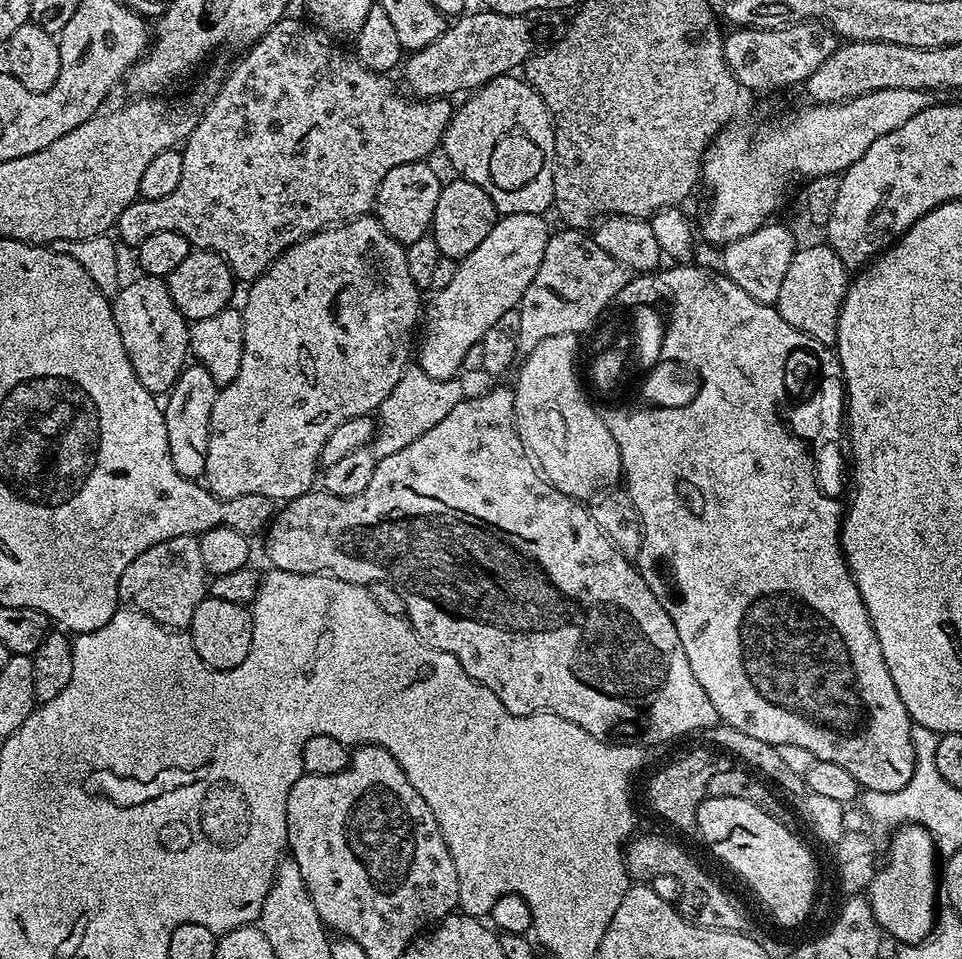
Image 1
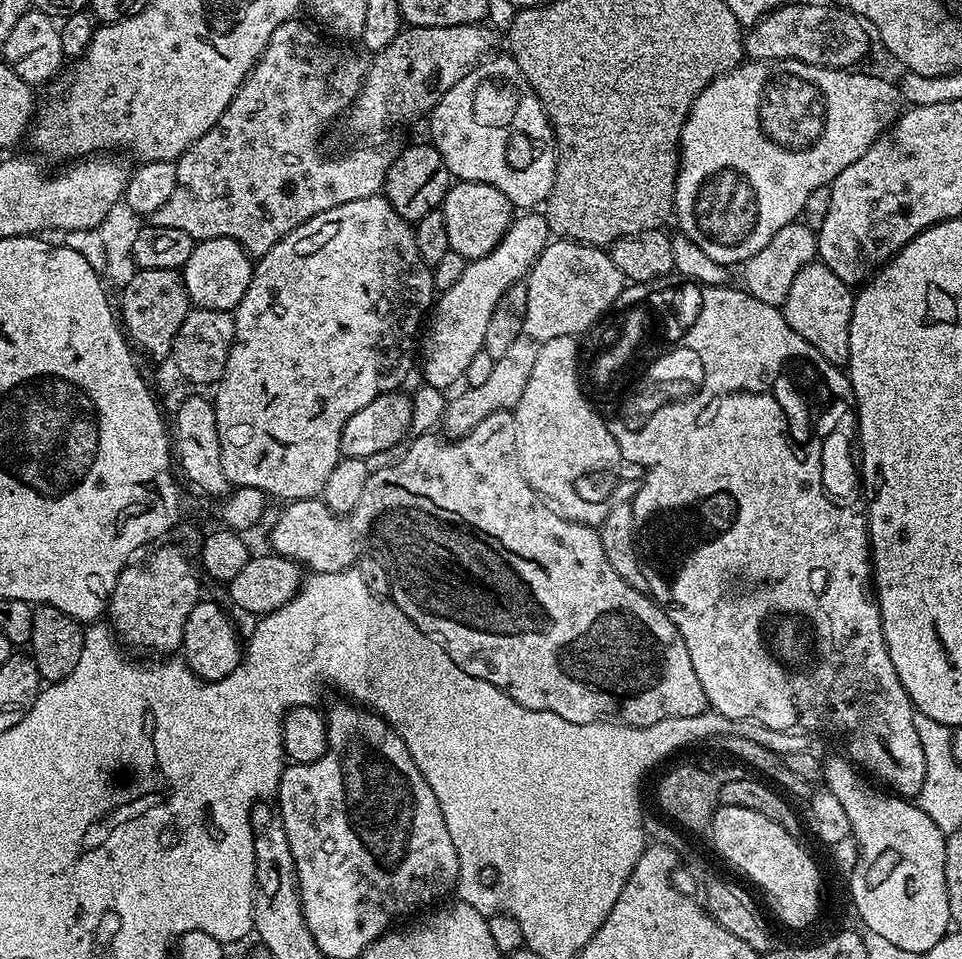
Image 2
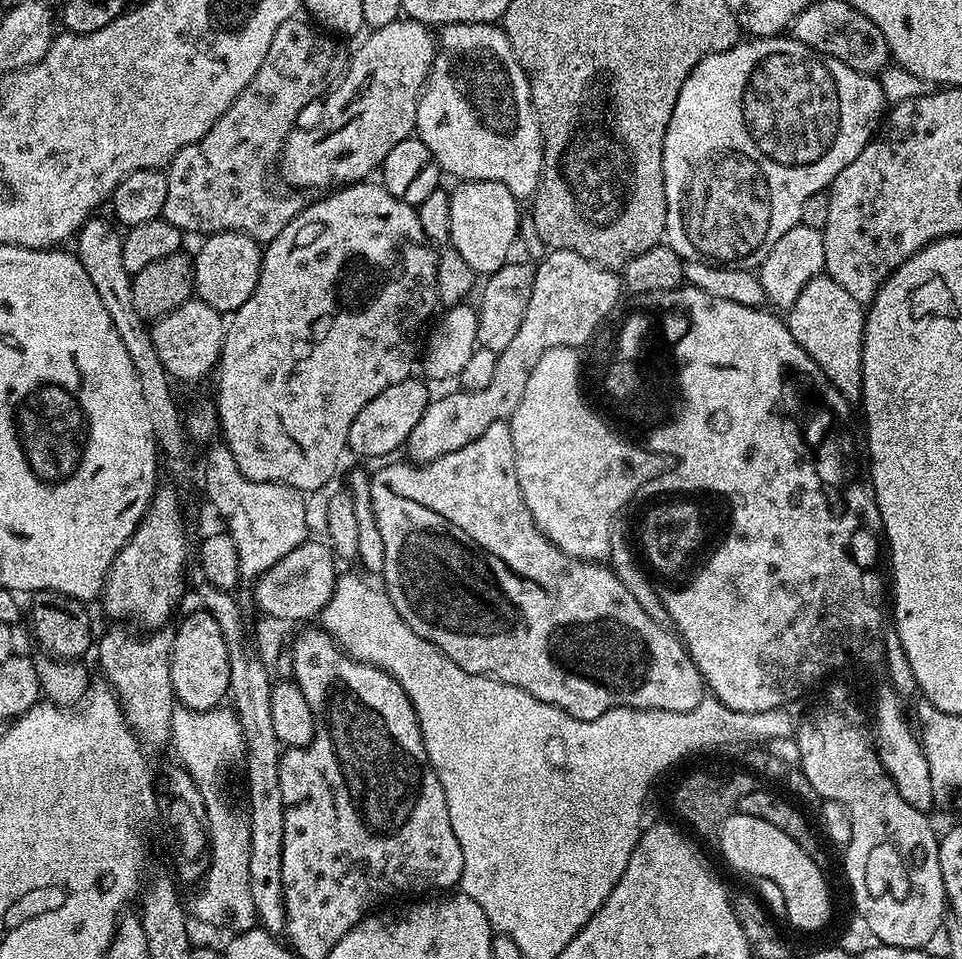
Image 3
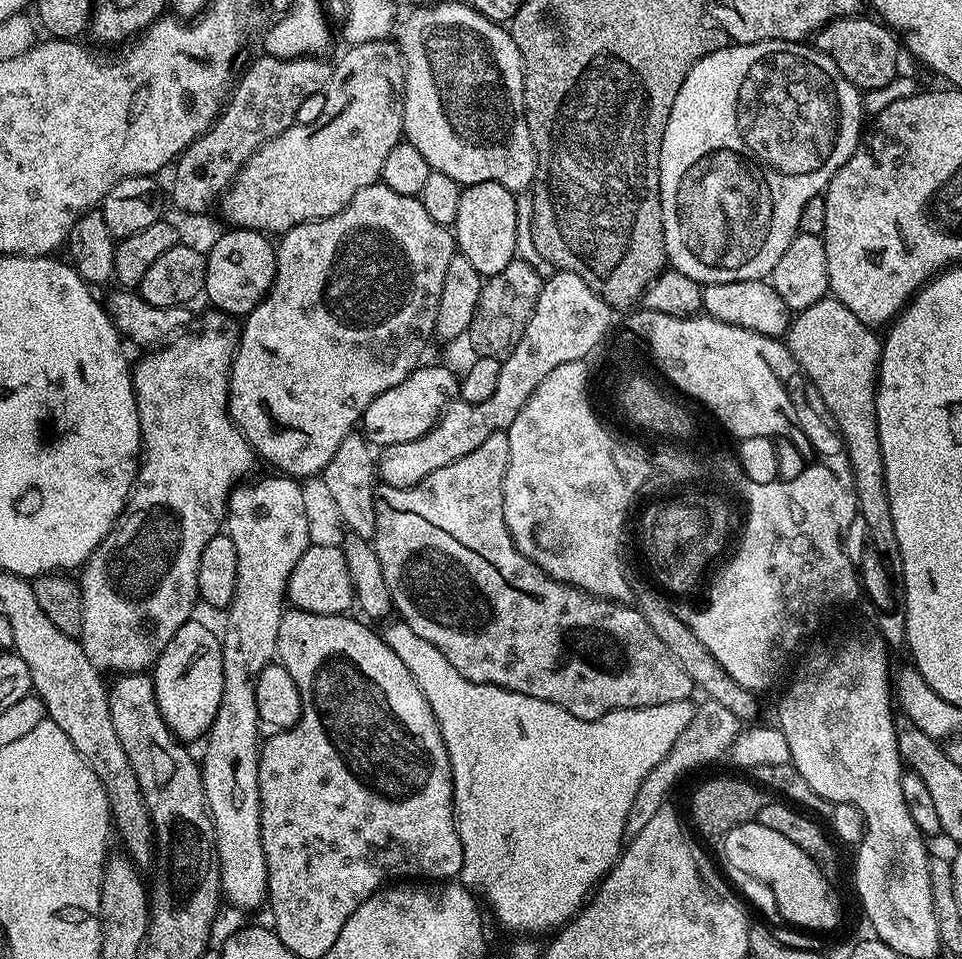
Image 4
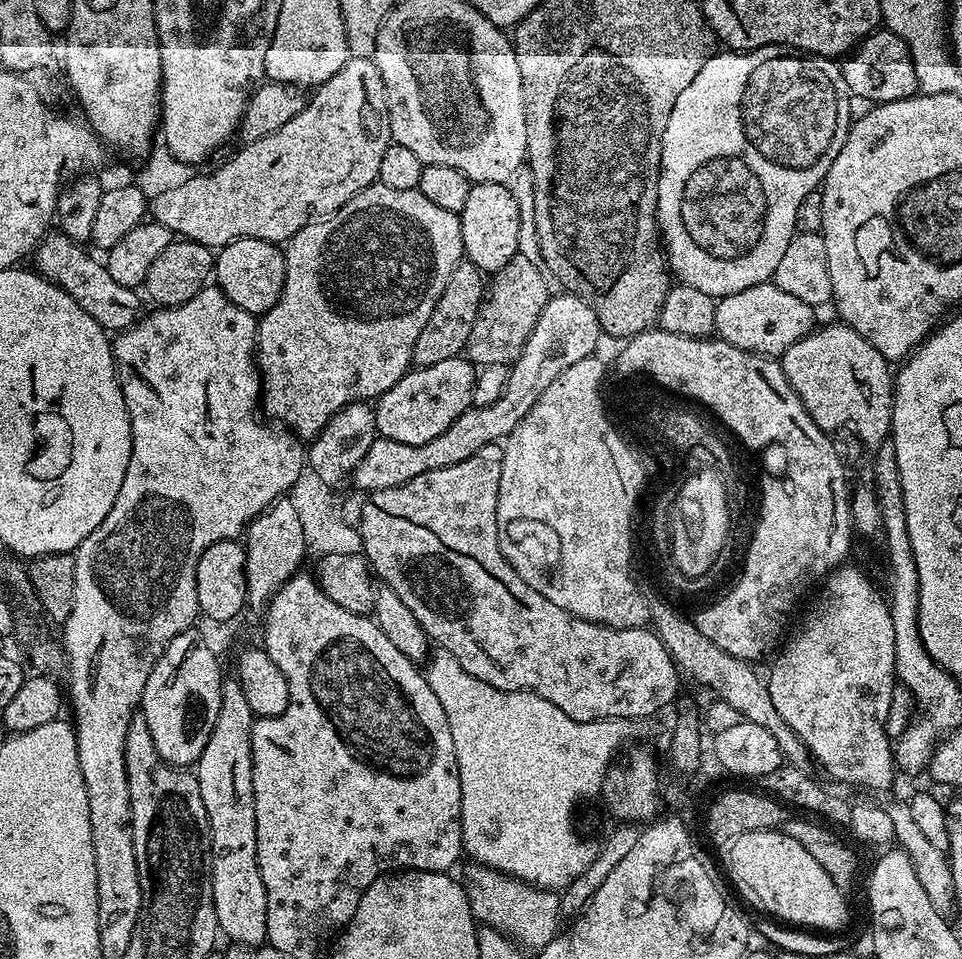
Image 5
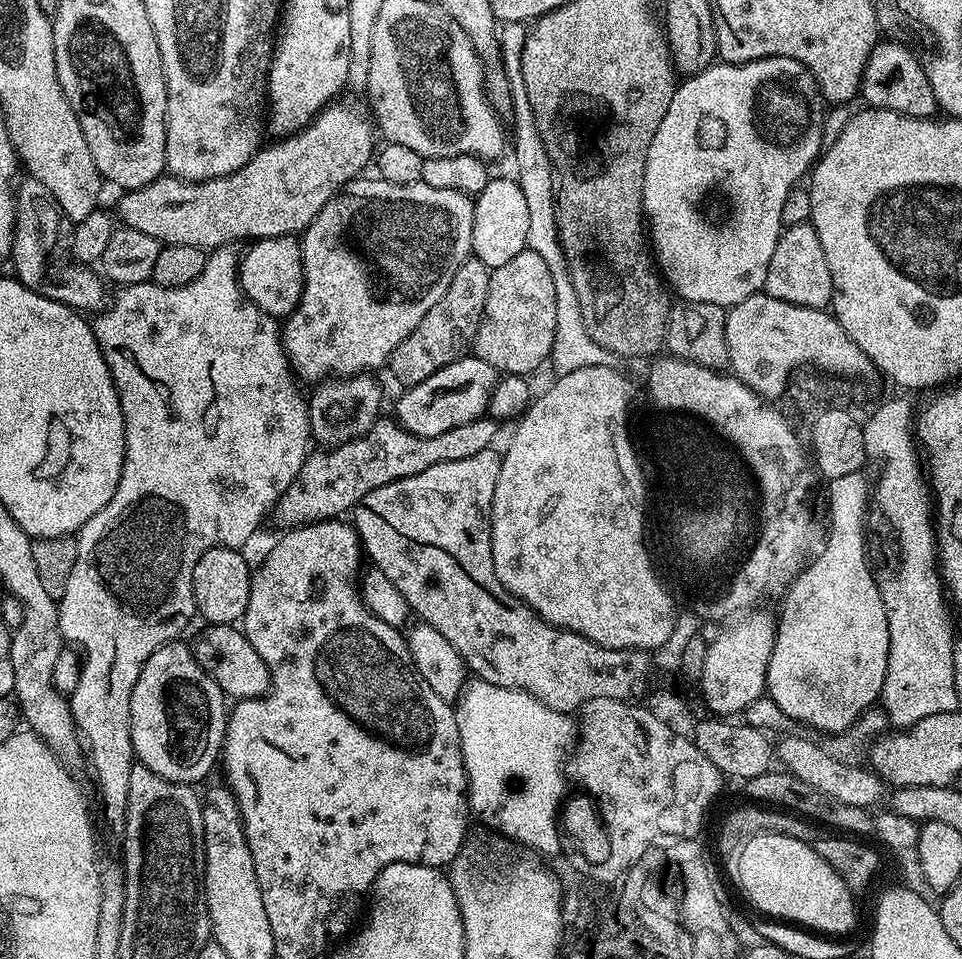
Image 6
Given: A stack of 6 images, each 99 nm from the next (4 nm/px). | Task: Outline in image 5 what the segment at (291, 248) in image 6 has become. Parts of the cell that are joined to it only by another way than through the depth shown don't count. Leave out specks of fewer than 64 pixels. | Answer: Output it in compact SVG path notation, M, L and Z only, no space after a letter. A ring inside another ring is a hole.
M242 238L230 242L215 253L214 284L224 291L234 306L242 306L251 316L261 317L278 302L286 278L285 249L279 243L258 238Z

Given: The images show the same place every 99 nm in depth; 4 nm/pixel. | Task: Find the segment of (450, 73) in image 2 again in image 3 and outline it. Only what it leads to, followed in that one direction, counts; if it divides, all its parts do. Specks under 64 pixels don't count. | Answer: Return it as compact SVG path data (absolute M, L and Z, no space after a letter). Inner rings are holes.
M401 18L390 22L390 26L371 29L360 42L356 52L354 48L351 53L343 76L323 97L324 109L320 112L320 124L313 128L297 127L288 135L278 161L278 174L280 172L287 187L296 190L330 190L365 181L368 174L383 165L386 154L390 154L398 142L409 139L415 133L420 93L427 85L438 51L438 40L433 29L427 24L419 24L417 20Z

